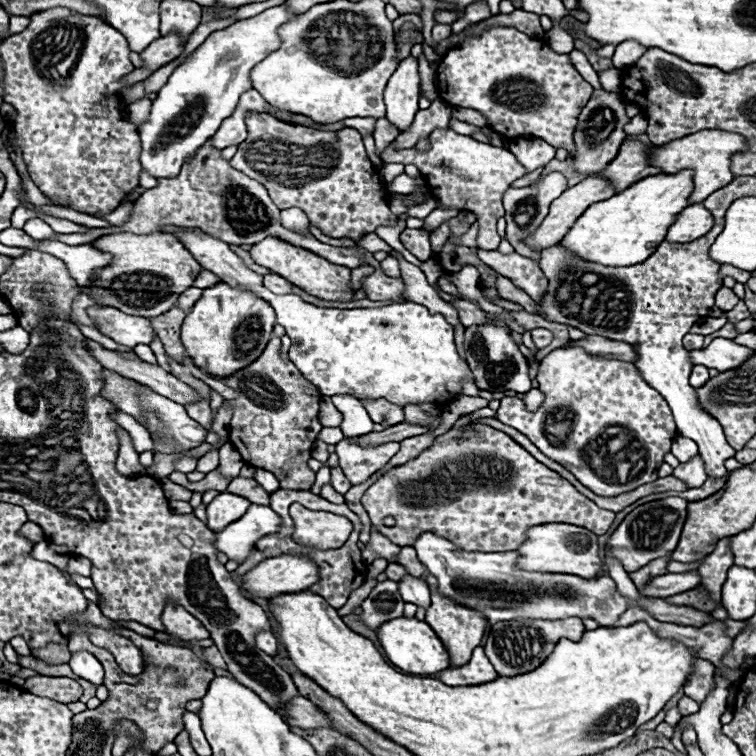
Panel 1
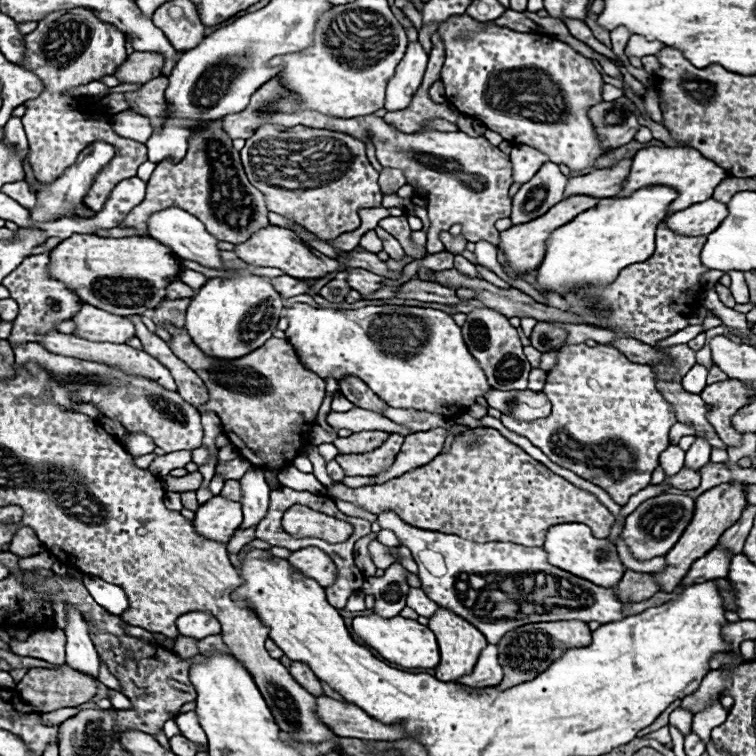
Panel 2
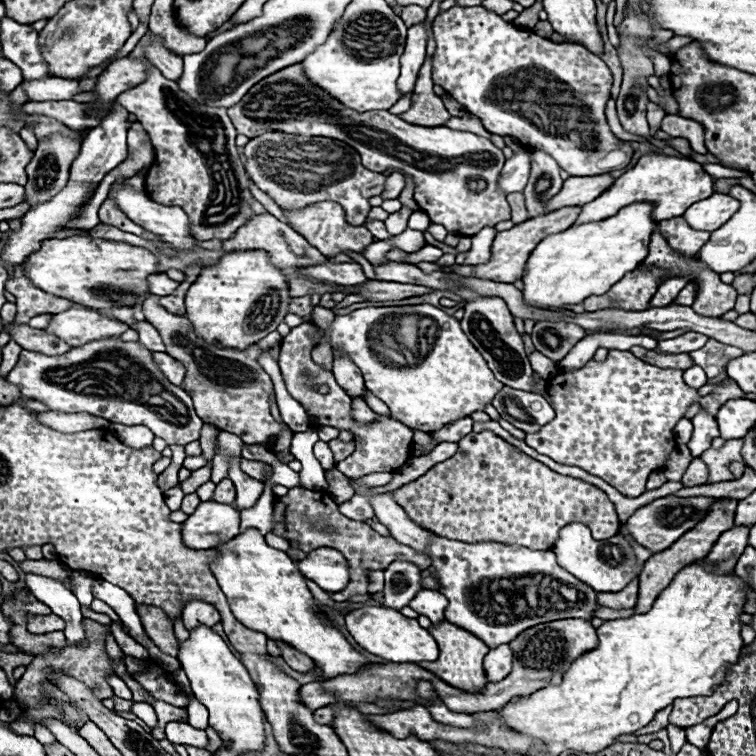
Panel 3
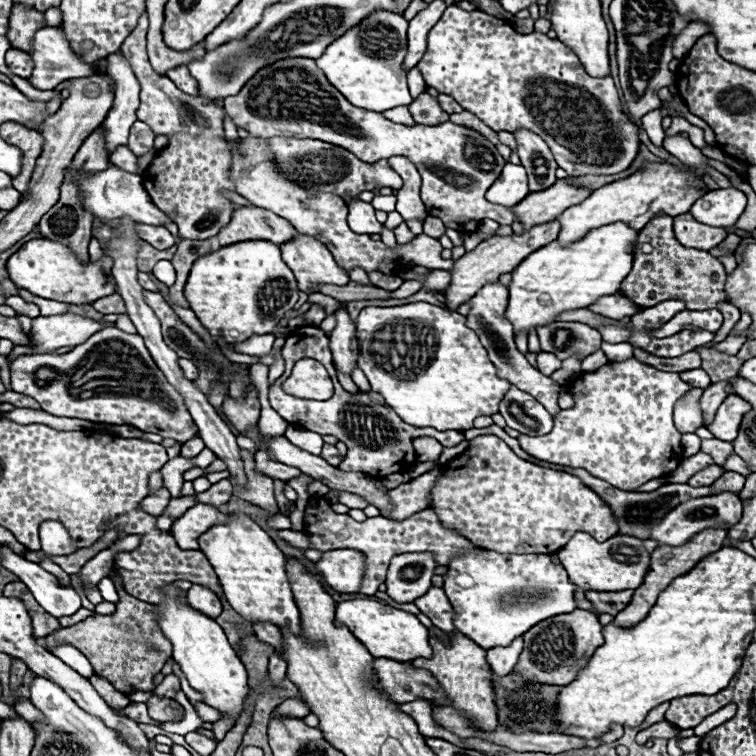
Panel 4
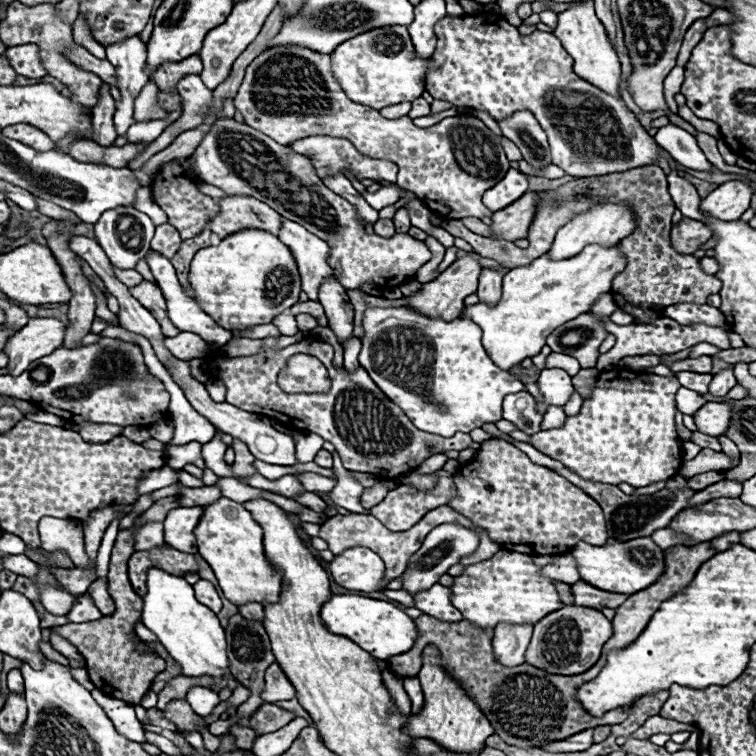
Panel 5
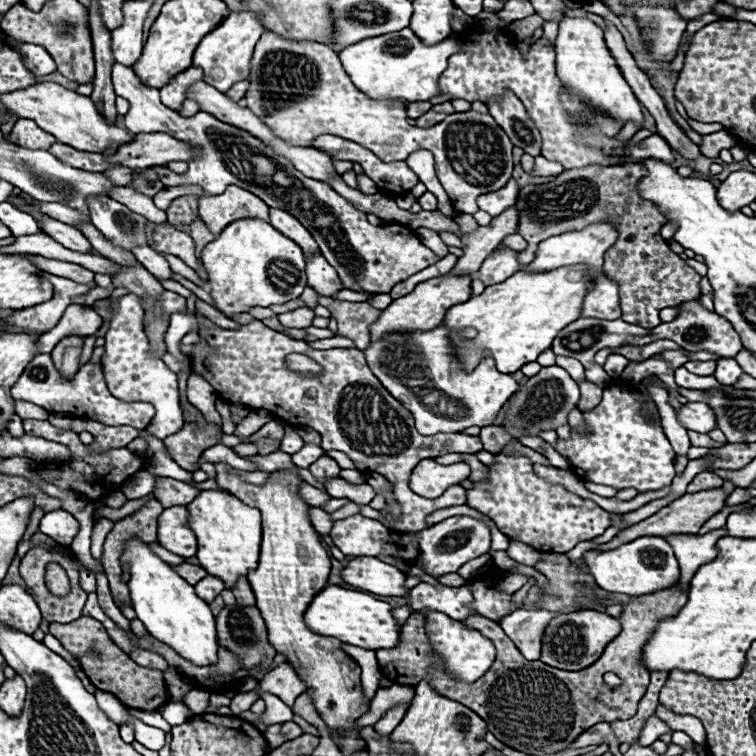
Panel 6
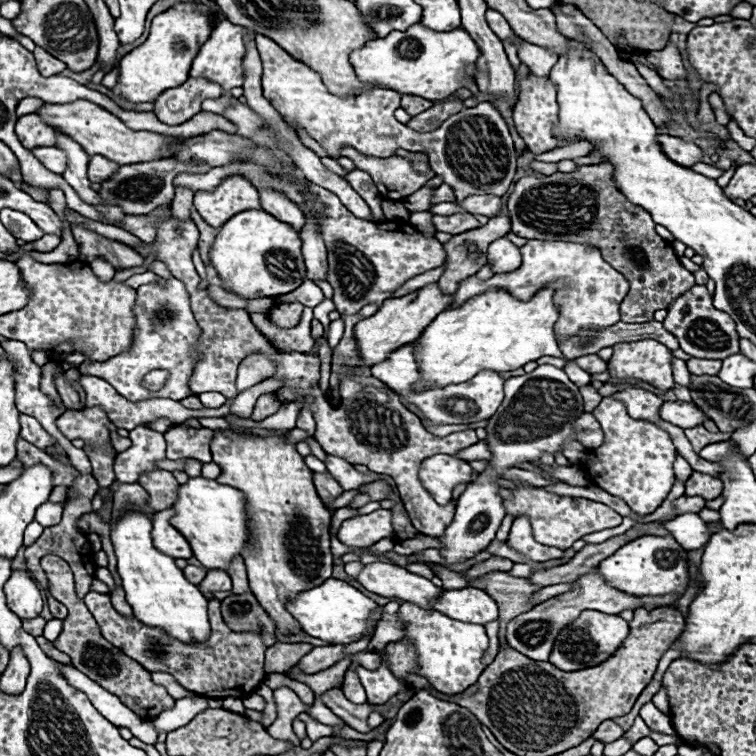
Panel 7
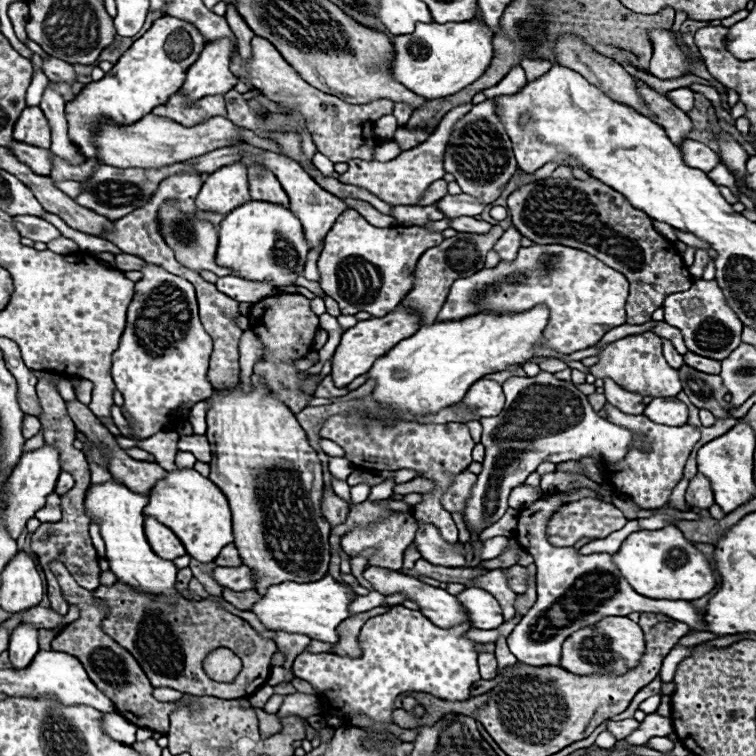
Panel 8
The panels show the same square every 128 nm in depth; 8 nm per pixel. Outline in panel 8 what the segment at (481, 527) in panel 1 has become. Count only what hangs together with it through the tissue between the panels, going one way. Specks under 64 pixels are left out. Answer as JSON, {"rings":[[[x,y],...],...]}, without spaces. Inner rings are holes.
{"rings":[[[582,498],[560,508],[560,514],[548,524],[548,538],[554,546],[574,546],[580,538],[606,538],[626,522],[628,520],[614,504]]]}

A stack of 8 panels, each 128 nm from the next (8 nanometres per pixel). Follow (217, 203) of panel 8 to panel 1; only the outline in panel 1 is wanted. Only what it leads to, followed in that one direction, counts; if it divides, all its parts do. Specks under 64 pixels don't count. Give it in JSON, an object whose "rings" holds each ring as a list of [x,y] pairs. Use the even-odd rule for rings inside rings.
{"rings":[[[268,236],[264,238],[262,242],[254,244],[250,248],[250,256],[256,264],[264,266],[264,268],[270,268],[272,272],[288,278],[290,282],[294,282],[294,286],[306,290],[308,294],[316,296],[316,298],[322,298],[322,300],[352,300],[354,292],[350,290],[348,282],[350,282],[350,268],[346,266],[338,266],[338,264],[332,264],[328,262],[326,258],[310,252],[310,250],[304,250],[300,246],[294,246],[290,242],[284,242],[276,236]]]}

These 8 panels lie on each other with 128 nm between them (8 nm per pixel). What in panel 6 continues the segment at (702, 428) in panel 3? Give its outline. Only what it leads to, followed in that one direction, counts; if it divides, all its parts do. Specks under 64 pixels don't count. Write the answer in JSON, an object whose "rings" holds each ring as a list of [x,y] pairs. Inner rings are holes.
{"rings":[[[720,358],[718,360],[718,368],[714,372],[716,380],[720,384],[728,384],[728,386],[736,384],[742,374],[744,374],[744,370],[738,366],[738,362],[734,358]]]}

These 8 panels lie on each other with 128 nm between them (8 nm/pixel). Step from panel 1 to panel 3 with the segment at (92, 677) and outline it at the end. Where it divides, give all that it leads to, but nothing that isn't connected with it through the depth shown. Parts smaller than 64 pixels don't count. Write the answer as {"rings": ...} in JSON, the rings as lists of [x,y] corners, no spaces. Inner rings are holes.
{"rings":[[[28,572],[28,574],[24,574],[24,578],[26,578],[26,588],[42,604],[46,604],[52,610],[52,614],[56,614],[68,622],[68,626],[64,630],[68,642],[80,642],[80,638],[84,638],[84,630],[80,630],[82,612],[80,612],[80,602],[74,596],[74,592],[68,590],[64,582],[50,578],[50,576]]]}

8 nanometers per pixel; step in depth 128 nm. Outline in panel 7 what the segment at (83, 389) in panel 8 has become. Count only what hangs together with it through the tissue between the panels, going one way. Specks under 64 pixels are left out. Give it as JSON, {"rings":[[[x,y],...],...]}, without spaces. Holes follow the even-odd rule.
{"rings":[[[260,353],[250,354],[238,367],[236,379],[238,394],[258,384],[260,380],[273,376],[275,371],[276,364],[270,358]],[[82,376],[80,382],[84,386],[85,399],[83,403],[85,407],[102,406],[106,410],[108,418],[114,422],[114,426],[116,428],[126,428],[126,430],[132,430],[132,428],[136,428],[140,424],[146,424],[146,422],[152,422],[152,420],[158,420],[158,418],[170,418],[176,424],[180,424],[186,418],[224,417],[230,413],[230,406],[234,400],[234,398],[227,399],[226,403],[217,409],[203,408],[202,410],[191,410],[180,406],[180,402],[168,402],[166,398],[154,398],[152,402],[128,402],[108,382],[104,382],[102,378],[96,378],[96,376]]]}

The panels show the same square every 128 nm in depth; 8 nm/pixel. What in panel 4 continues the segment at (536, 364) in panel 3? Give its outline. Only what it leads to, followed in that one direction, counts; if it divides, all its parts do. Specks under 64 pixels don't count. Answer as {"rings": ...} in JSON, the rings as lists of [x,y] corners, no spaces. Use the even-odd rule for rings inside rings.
{"rings":[[[540,352],[536,362],[538,362],[538,370],[540,370],[540,372],[544,372],[544,376],[552,374],[552,370],[556,370],[556,368],[560,368],[560,366],[562,366],[562,360],[560,360],[560,358],[556,358],[556,356],[554,356],[554,354],[550,354],[550,352]]]}

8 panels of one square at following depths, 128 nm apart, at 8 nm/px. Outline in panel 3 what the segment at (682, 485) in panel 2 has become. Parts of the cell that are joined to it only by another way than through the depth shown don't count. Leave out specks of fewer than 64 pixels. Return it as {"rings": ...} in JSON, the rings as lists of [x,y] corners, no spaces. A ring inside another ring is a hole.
{"rings":[[[694,458],[690,462],[686,474],[682,476],[682,484],[696,486],[696,484],[704,484],[704,482],[708,482],[708,466],[700,458]]]}

